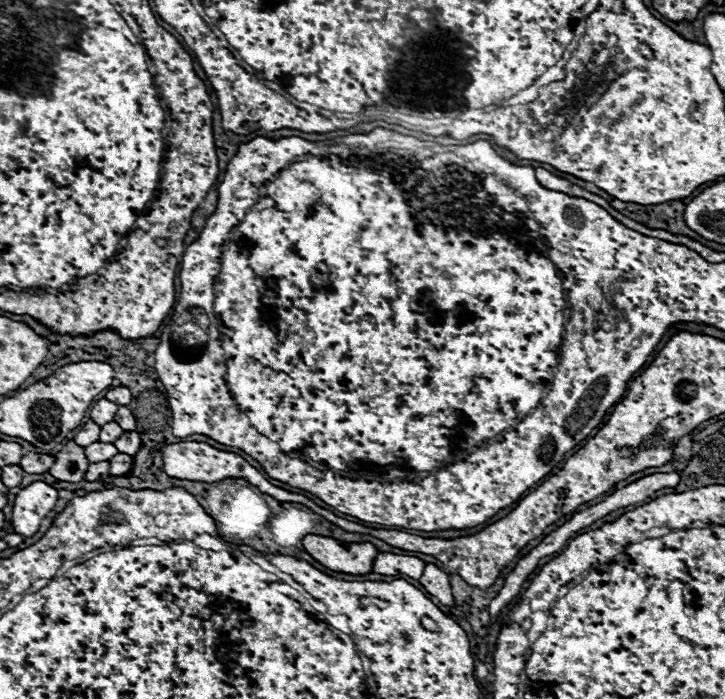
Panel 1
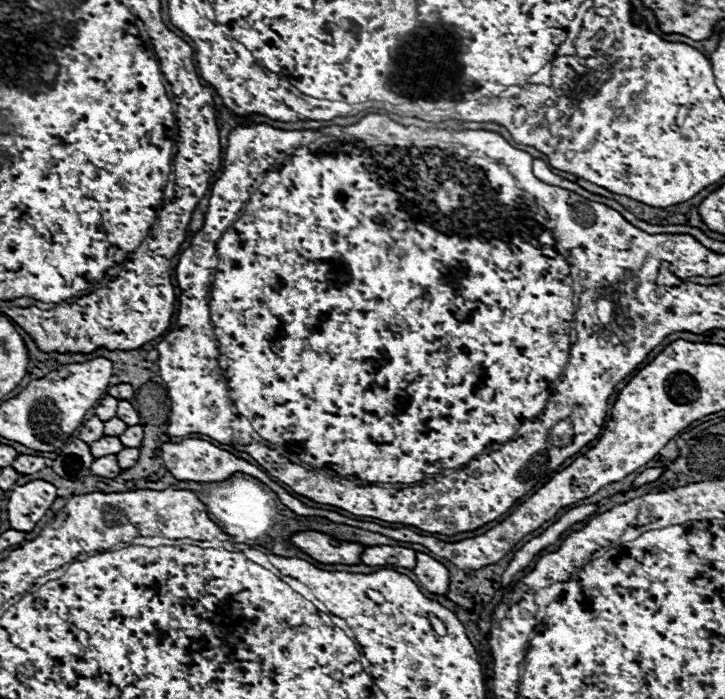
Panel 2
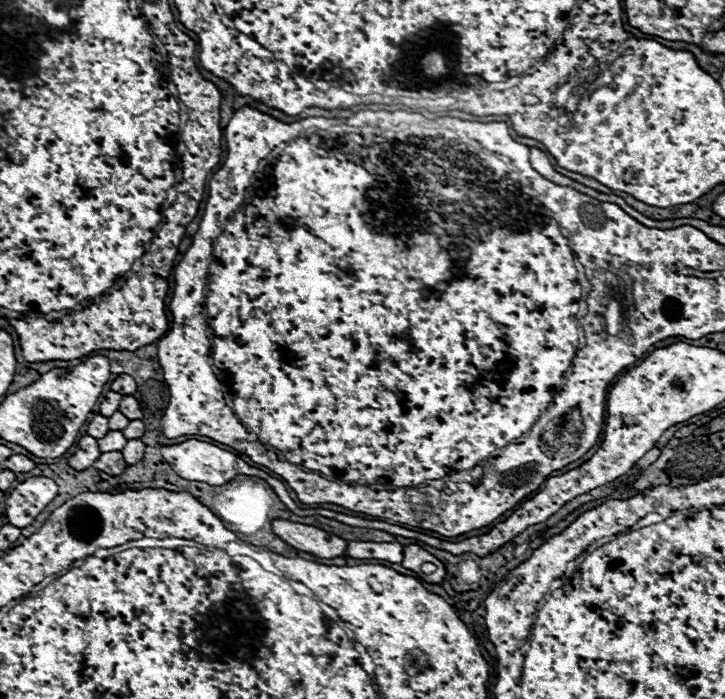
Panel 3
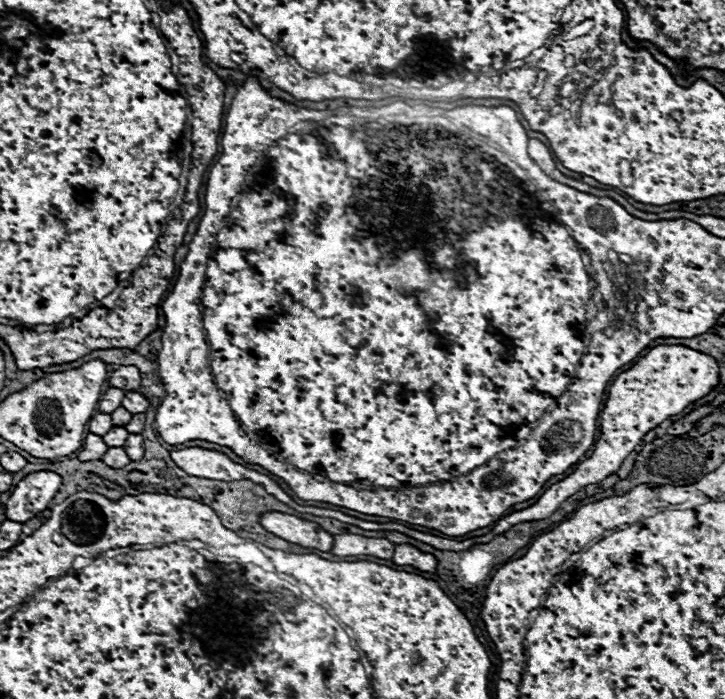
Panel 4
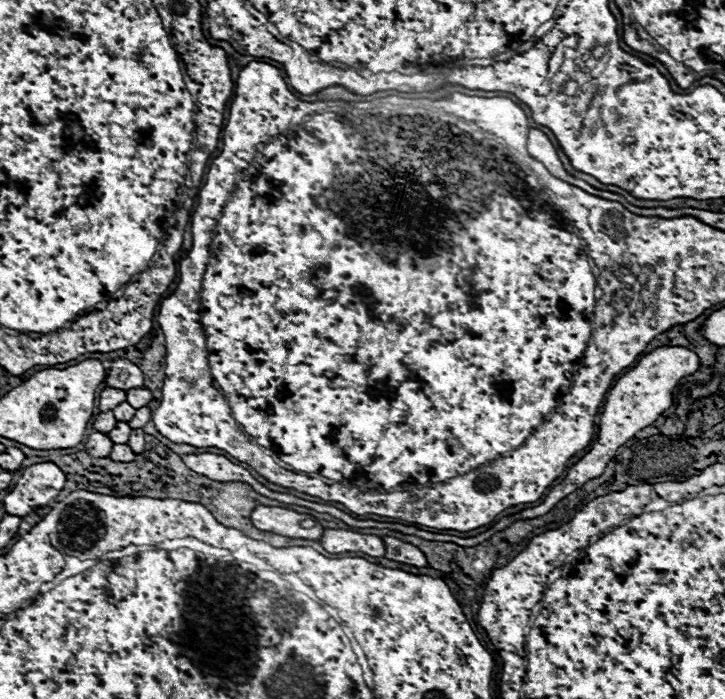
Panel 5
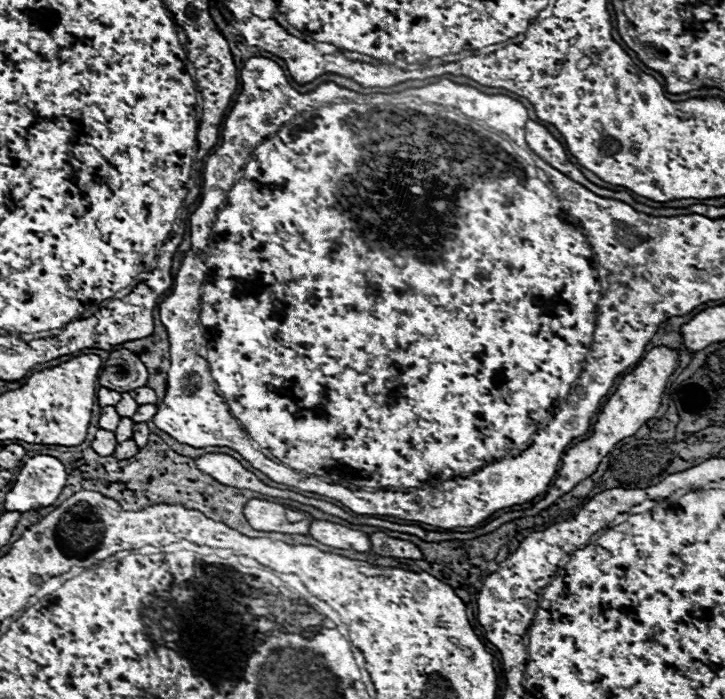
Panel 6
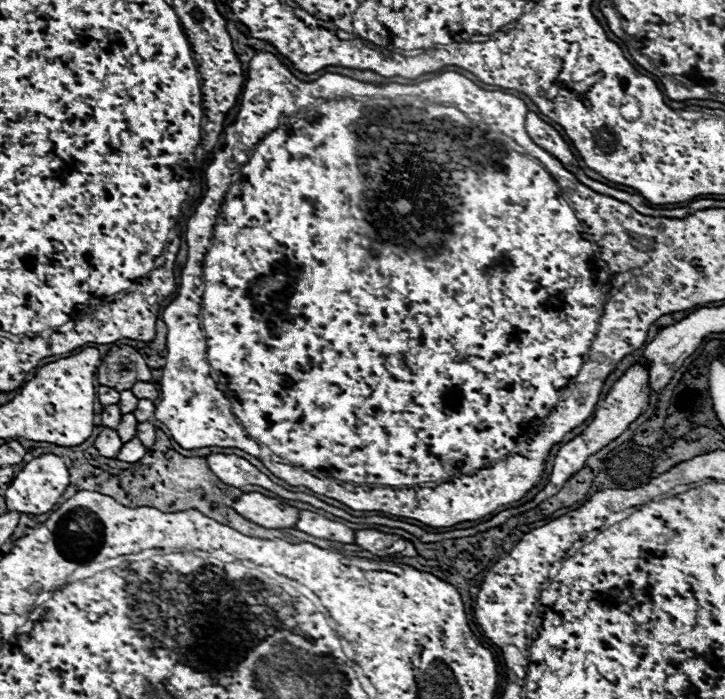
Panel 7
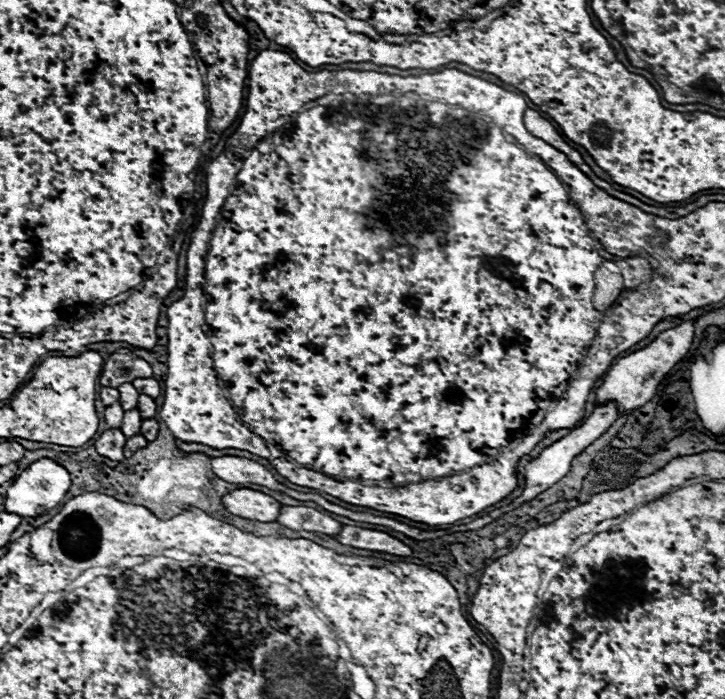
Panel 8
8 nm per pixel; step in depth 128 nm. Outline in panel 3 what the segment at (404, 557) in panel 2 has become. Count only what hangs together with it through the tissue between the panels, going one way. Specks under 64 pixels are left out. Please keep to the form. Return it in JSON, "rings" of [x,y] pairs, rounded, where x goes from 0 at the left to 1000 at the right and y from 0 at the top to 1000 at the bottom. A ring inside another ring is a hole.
{"rings":[[[480,775],[477,793],[480,798],[519,798],[519,801],[535,801],[541,807],[554,804],[554,781],[549,775]]]}

